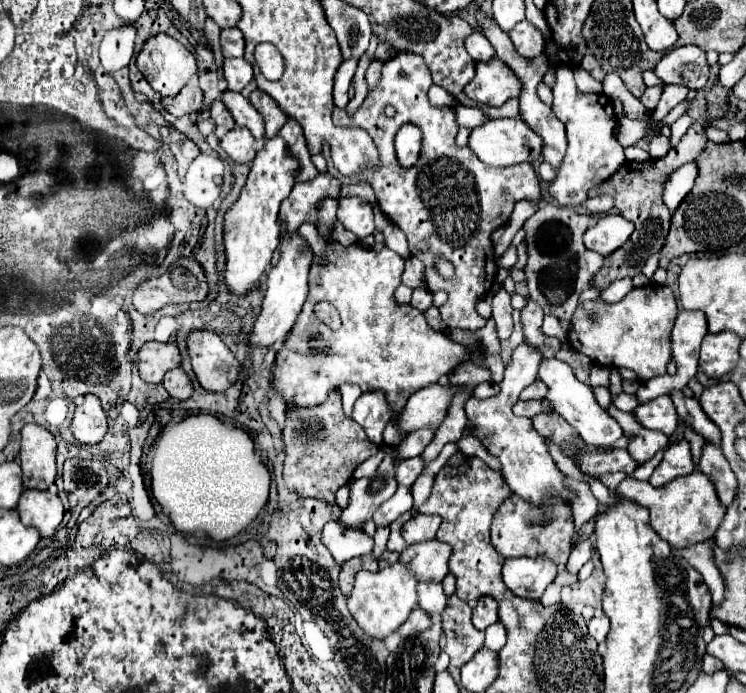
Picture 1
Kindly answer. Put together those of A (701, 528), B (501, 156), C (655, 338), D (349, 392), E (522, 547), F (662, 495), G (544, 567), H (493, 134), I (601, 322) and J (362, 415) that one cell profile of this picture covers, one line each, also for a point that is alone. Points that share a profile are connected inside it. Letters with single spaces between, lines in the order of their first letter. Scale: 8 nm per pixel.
A F
B H
C I
D
E
G
J

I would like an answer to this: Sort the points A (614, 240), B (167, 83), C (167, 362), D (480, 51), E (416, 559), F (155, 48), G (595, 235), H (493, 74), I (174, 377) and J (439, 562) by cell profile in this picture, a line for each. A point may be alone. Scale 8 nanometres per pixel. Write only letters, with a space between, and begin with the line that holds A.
A G
B F
C
D
E J
H
I

